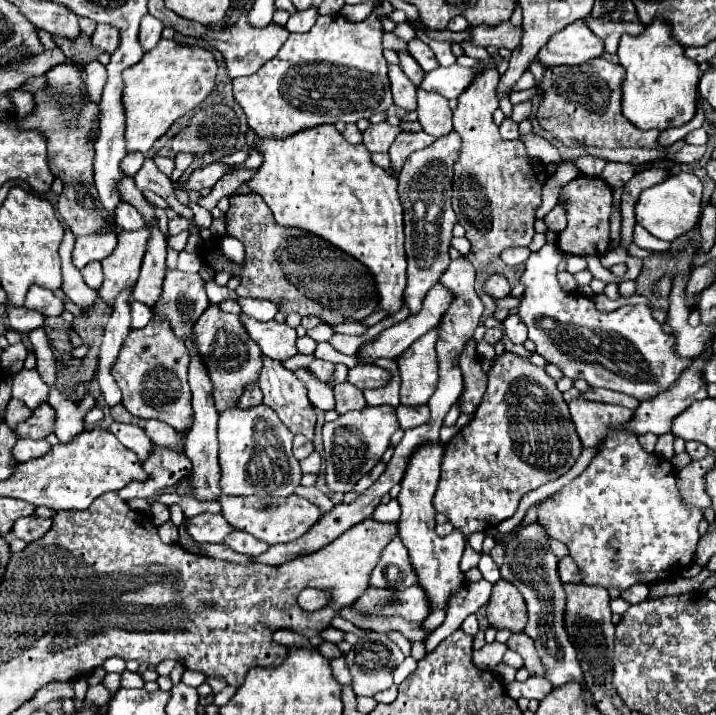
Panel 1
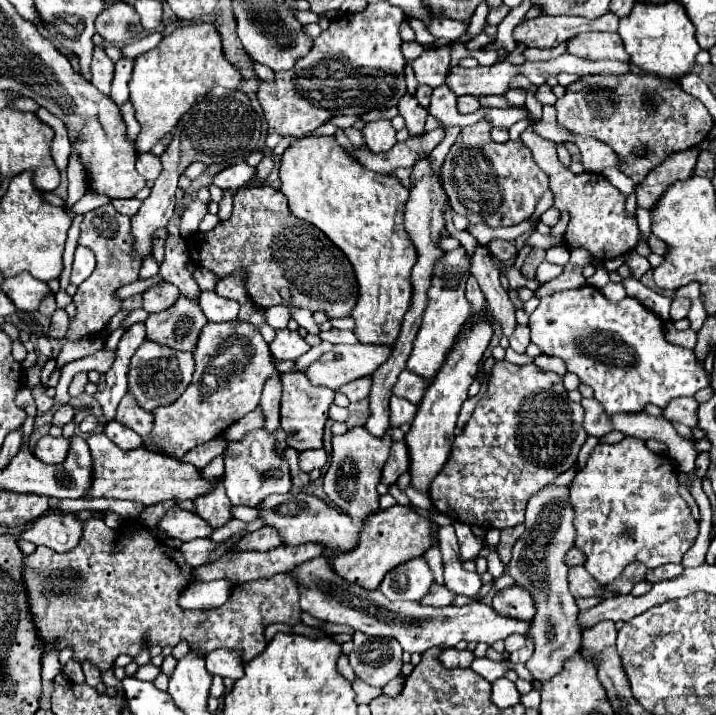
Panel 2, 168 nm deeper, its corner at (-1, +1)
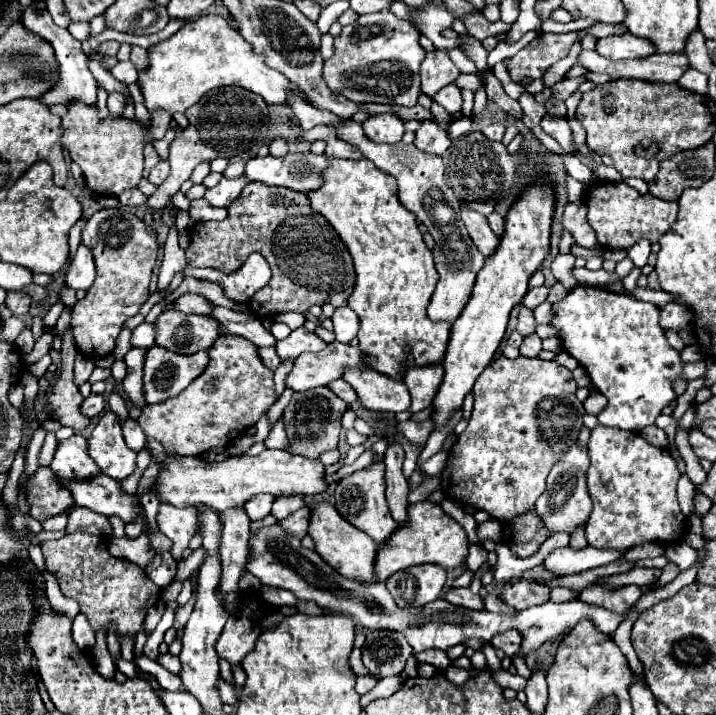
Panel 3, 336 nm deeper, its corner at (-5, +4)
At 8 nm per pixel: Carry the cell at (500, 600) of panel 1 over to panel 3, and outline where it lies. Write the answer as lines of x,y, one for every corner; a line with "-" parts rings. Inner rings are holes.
515,580
515,582
503,584
499,598
515,610
525,610
531,606
545,604
549,600
549,588
533,580

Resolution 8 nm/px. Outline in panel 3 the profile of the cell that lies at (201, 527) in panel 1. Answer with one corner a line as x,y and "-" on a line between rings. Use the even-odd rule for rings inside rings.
161,504
157,514
159,530
173,540
173,558
181,560
183,550
197,532
197,510
195,508
173,508
171,504

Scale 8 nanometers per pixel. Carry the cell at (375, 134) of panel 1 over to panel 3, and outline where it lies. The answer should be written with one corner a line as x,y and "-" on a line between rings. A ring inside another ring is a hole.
377,114
369,116
363,122
363,132
369,136
369,140
377,144
397,144
401,142
401,136
405,132
403,120
393,114

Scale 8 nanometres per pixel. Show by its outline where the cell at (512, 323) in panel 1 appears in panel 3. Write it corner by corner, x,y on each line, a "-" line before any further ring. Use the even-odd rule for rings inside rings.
529,334
523,338
523,344
519,348
519,352
527,358
535,358
541,352
541,338
537,334

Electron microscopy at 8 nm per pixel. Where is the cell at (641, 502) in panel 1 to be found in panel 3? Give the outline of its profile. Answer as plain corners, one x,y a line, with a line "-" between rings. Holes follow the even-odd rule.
597,426
589,438
589,458
591,466
587,472
587,488
593,500
593,512
585,524
585,538
593,548
613,548
625,552
631,546
655,542
655,544
673,544
687,536
687,516
681,512
675,488
679,480
679,470
675,460
665,448
651,446
637,432
625,432
619,428

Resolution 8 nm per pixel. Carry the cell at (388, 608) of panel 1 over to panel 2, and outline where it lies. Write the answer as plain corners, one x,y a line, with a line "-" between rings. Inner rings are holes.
433,583
431,591
421,599
421,603
431,605
431,607
445,607
445,605
451,605
455,597
457,595
453,591
449,591
447,587
443,587
443,585
437,587
437,583

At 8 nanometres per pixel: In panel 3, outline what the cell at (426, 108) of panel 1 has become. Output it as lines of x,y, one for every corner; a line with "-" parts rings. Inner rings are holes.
449,84
445,88
441,88
435,96
435,100
449,112
455,114
461,110
461,90
455,84

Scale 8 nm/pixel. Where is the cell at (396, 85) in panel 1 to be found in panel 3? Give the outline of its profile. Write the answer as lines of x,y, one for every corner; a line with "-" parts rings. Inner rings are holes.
421,120
415,132
415,146
429,154
443,154
449,148
451,140
447,132
435,120

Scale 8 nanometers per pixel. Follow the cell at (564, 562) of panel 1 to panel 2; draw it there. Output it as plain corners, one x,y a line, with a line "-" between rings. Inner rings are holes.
571,567
569,569
569,589
573,597
615,597
613,591
607,591
605,585
597,583
585,567

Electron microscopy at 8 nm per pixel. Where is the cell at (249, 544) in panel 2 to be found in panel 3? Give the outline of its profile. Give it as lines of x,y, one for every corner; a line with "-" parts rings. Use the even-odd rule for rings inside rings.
301,508
287,516
285,520
277,520
277,526
281,526
289,536
303,538
307,534
307,524
309,524
309,508

